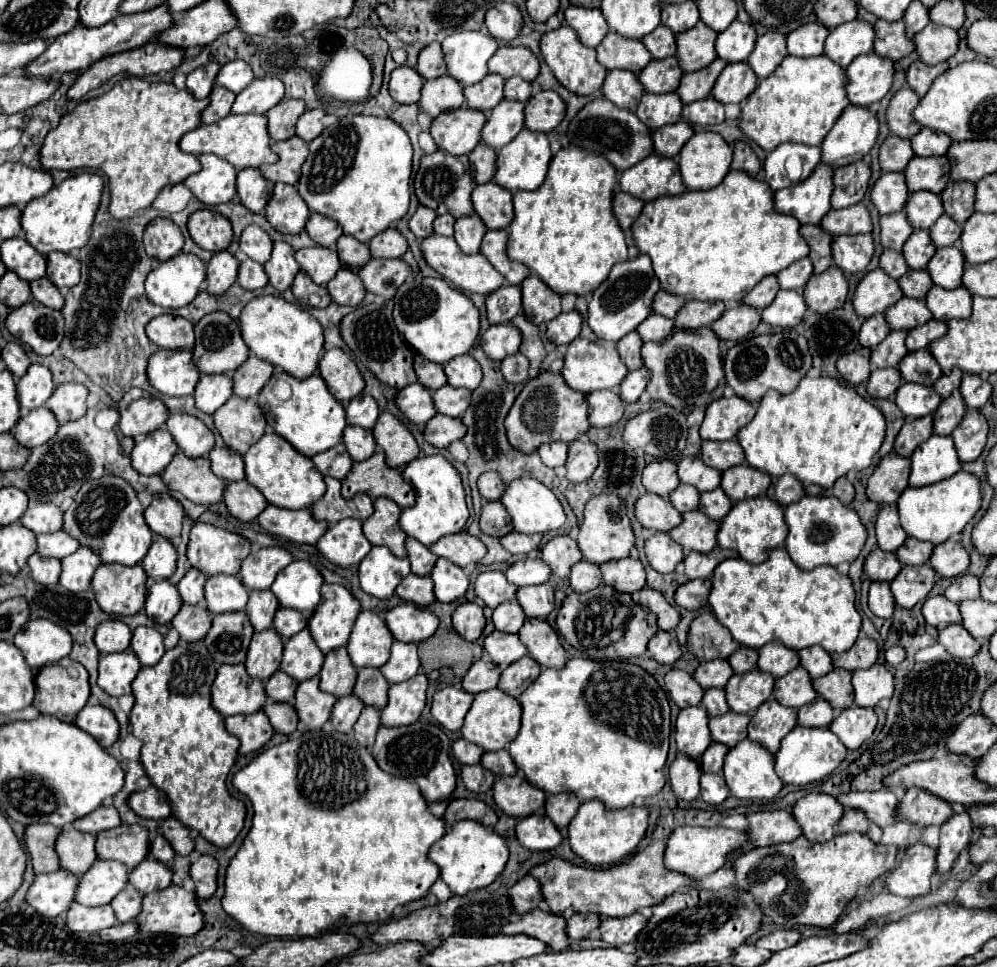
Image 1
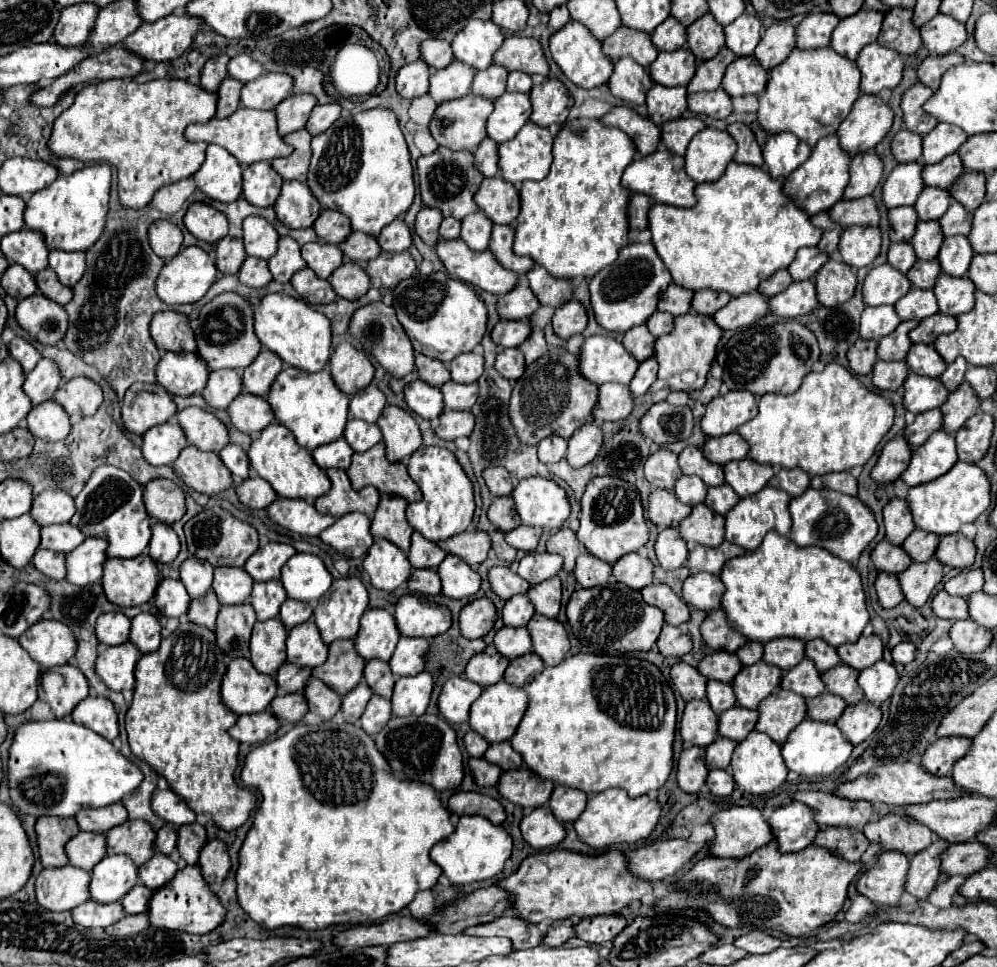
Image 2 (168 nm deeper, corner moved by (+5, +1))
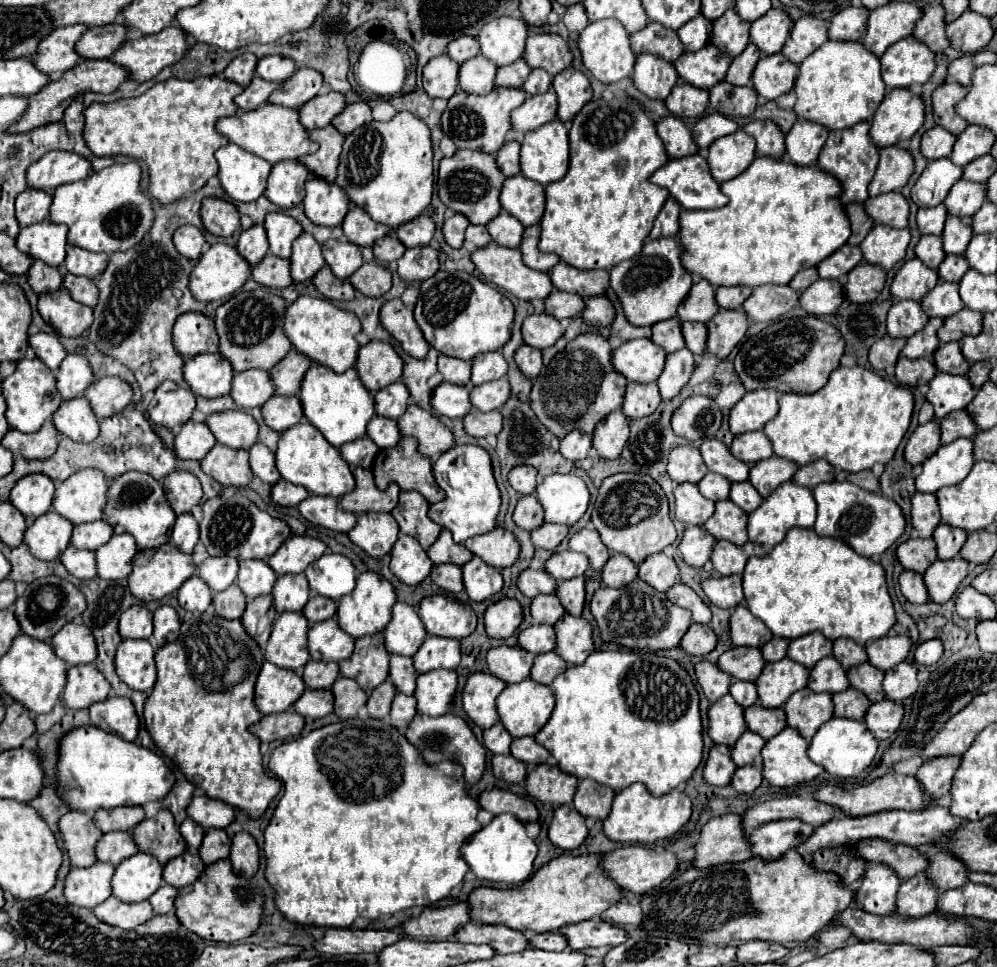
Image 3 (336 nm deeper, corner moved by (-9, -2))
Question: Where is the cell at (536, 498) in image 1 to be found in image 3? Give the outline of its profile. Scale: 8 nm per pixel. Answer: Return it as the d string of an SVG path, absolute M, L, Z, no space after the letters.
M574 474L546 476L538 488L536 498L544 506L544 520L554 524L576 524L590 502L588 486Z

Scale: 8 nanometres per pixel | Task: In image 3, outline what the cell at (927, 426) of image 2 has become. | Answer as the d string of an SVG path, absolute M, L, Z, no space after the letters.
M956 410L950 412L944 420L940 420L942 424L942 444L948 444L956 438L972 438L978 432L978 426L974 424L972 416L966 410Z

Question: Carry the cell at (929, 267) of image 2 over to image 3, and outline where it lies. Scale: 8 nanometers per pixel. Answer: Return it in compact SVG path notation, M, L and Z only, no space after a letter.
M946 256L938 268L938 274L946 282L960 282L968 270L968 260L964 260L964 256Z

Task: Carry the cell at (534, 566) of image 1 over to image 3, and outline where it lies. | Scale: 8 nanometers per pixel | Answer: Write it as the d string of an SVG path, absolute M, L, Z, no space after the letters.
M564 550L564 552L556 552L548 562L546 562L546 570L550 576L556 578L556 582L564 582L576 576L582 576L588 570L588 556L580 554L580 552L572 552L572 550Z

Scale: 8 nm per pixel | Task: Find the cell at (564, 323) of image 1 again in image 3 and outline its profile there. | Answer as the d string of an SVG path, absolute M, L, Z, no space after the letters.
M592 296L586 300L586 310L582 312L582 318L590 326L594 326L594 328L610 326L614 316L616 316L614 304L606 296Z

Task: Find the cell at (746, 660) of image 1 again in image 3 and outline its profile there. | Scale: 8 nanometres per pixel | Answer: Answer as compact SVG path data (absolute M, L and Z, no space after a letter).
M774 636L764 648L762 648L762 654L764 654L764 660L766 662L776 662L776 660L782 660L788 652L788 644L790 640L782 640L780 636Z

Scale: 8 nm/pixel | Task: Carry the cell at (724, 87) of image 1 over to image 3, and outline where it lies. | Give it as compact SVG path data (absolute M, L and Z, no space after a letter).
M784 54L762 56L754 68L752 82L760 96L768 100L776 100L782 94L788 94L794 88L794 80L798 76L798 66L788 62Z

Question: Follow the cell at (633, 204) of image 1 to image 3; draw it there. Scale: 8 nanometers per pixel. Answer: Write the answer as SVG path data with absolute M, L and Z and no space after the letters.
M670 196L664 204L664 208L660 210L658 218L654 220L654 228L650 232L650 238L662 238L662 236L676 236L680 230L680 204Z

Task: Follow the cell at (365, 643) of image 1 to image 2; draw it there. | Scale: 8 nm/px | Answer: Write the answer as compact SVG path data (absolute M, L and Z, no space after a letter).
M368 609L360 619L360 629L354 639L356 653L364 657L364 661L390 661L398 637L396 621L386 609Z

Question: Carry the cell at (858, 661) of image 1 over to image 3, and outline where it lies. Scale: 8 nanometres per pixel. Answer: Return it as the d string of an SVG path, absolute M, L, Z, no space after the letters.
M896 634L896 636L882 636L874 642L866 644L868 650L868 662L880 670L890 670L896 664L904 662L908 652L912 648L910 636Z

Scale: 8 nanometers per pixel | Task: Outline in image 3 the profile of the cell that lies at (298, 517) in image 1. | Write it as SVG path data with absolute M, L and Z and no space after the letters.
M308 496L300 504L300 514L308 522L320 524L334 532L350 532L356 526L356 516L350 512L344 512L340 508L340 502L328 496Z

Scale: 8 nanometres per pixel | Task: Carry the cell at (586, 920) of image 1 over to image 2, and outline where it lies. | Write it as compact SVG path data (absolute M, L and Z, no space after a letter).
M554 921L544 937L544 945L562 947L570 937L574 937L574 921Z

